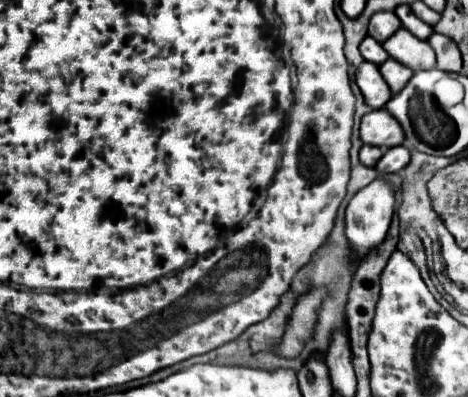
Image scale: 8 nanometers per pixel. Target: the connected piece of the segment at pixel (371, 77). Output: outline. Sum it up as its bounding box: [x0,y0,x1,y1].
[355,62,391,108]

